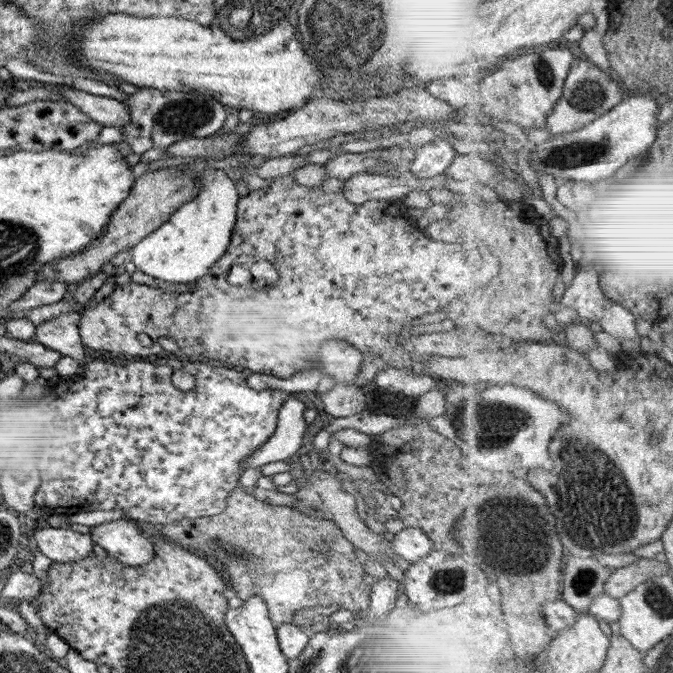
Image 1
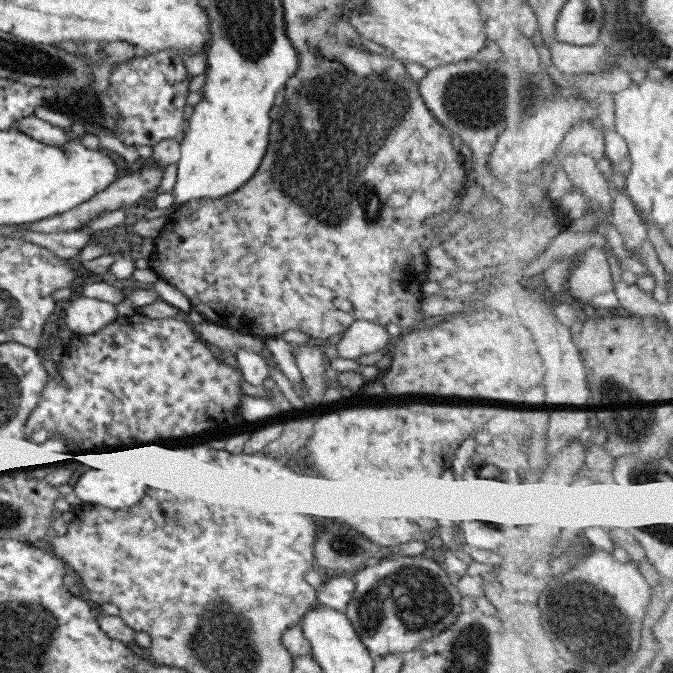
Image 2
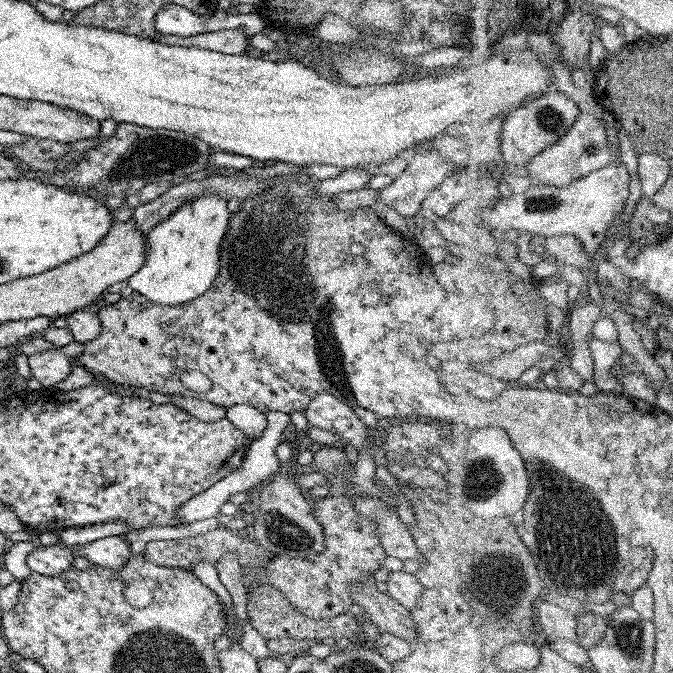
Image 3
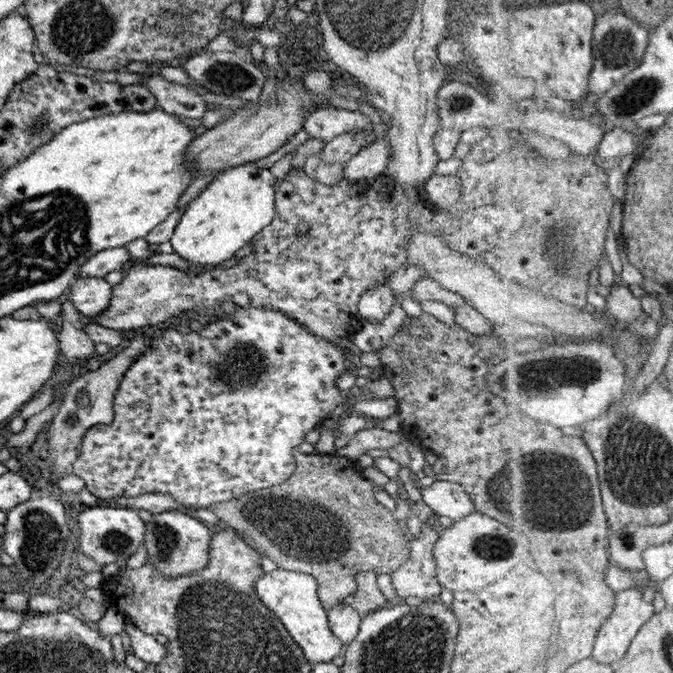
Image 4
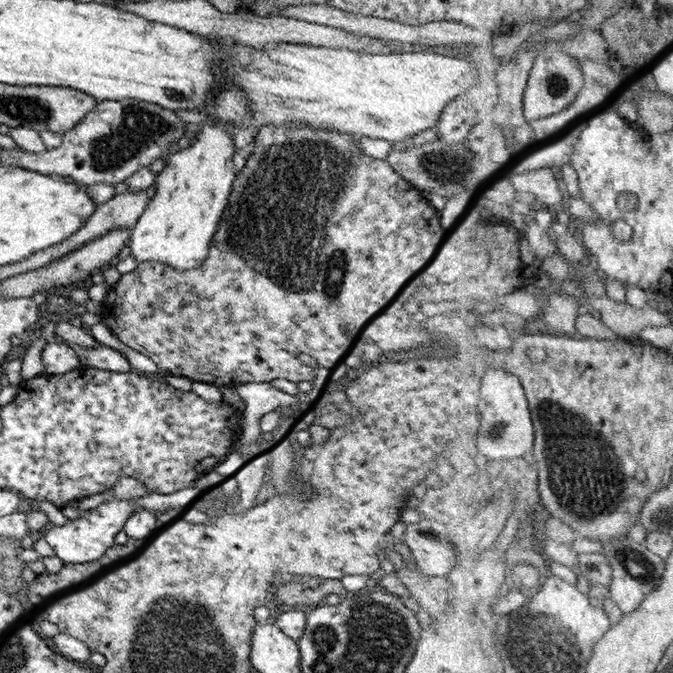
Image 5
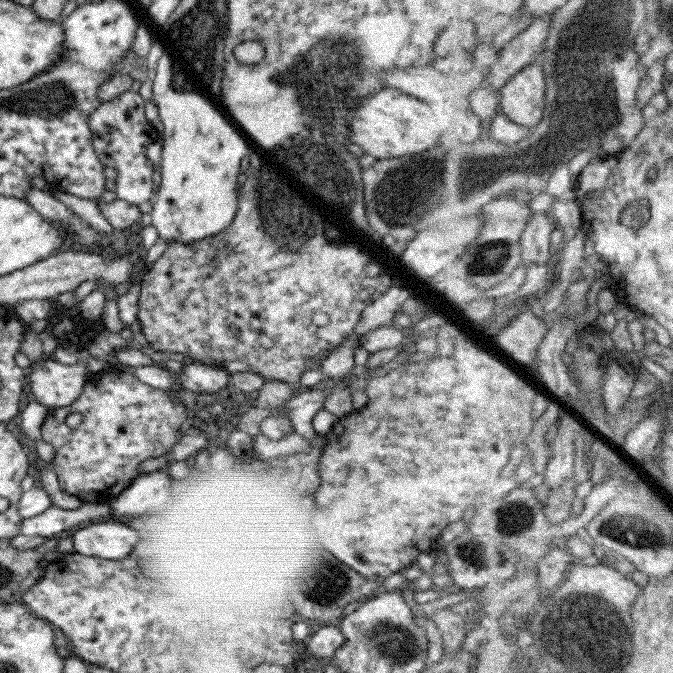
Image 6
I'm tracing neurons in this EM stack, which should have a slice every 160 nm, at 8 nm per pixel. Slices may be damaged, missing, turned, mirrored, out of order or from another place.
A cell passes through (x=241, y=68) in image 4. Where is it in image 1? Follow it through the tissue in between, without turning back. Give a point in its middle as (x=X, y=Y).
(x=158, y=118)

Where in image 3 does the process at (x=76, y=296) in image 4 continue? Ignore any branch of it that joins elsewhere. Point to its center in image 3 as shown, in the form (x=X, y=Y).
(x=48, y=368)

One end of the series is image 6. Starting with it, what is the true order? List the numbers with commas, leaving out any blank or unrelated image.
6, 2, 5, 3, 1, 4

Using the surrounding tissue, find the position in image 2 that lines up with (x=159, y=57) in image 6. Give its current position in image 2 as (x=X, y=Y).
(x=189, y=6)

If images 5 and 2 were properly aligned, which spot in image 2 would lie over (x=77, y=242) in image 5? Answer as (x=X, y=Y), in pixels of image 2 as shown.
(x=115, y=199)

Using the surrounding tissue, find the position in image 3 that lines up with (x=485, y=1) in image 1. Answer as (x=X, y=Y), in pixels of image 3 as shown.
(x=494, y=47)

